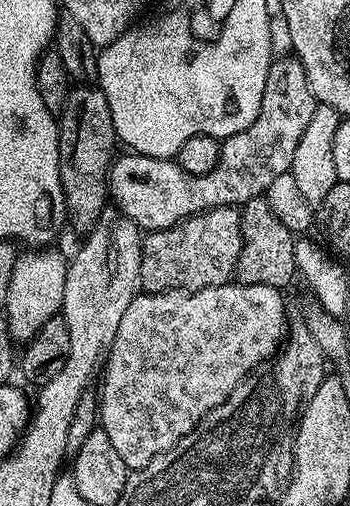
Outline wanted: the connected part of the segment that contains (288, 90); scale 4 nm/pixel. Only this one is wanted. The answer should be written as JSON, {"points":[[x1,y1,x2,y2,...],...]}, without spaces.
{"points":[[294,56,275,57,270,64,268,84,264,84,264,100,260,100,260,112,256,120,252,120,252,124,244,132,236,132,232,136,221,139,220,160,216,168,212,168,212,172,204,176,192,176,191,174,180,176,177,161,122,152,126,154,119,153,110,163,109,197,121,217,132,219,146,232,174,226,194,214,202,214,205,210,215,210,221,206,241,207,243,202,263,197,267,188,272,184,272,180,276,180,276,176,289,171,292,156,296,156,296,144,300,144,300,136,304,136,304,128,308,128,308,120,312,120,315,105,312,92,308,88,308,80,297,58]]}

